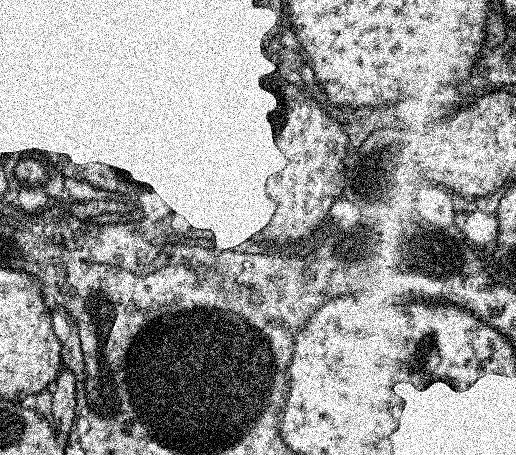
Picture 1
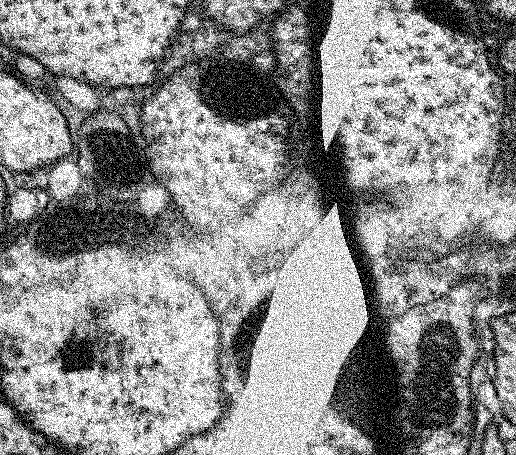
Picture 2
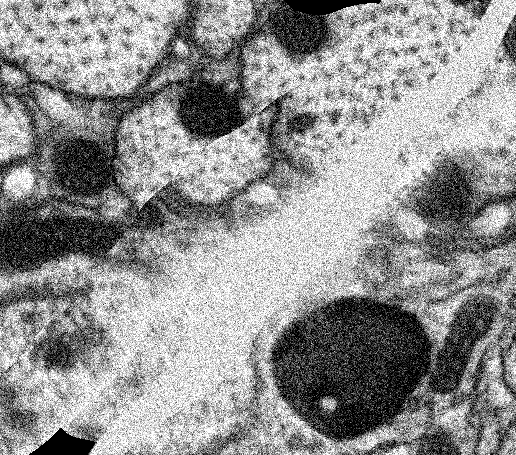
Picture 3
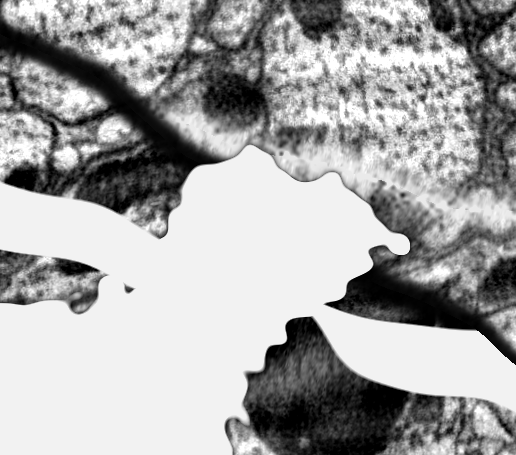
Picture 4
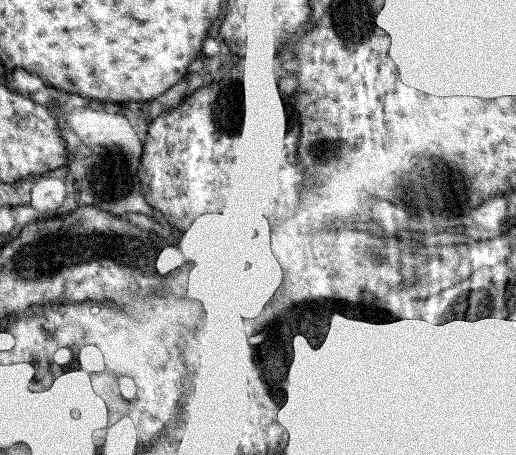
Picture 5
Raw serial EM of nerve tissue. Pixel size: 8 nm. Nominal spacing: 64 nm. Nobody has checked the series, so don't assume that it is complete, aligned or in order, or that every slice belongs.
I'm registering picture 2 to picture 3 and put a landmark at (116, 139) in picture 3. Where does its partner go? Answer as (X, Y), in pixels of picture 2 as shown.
(144, 127)

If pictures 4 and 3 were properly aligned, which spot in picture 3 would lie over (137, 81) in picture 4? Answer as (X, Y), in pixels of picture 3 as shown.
(113, 77)

